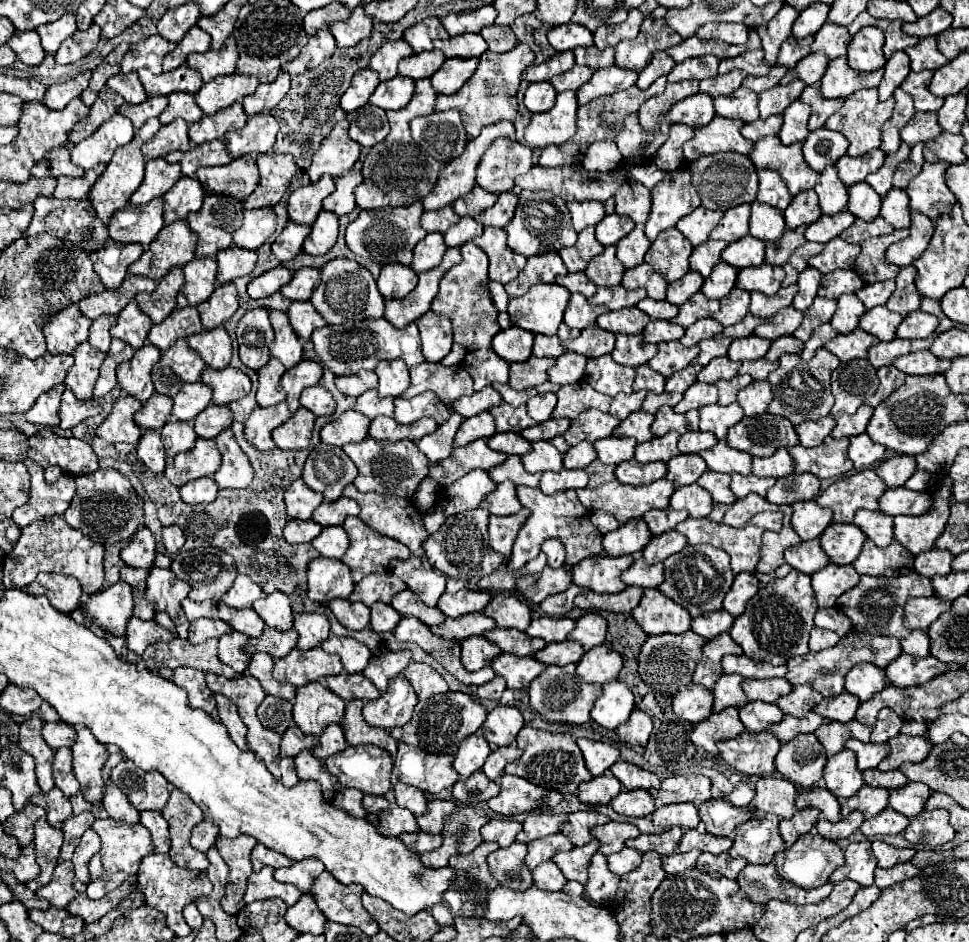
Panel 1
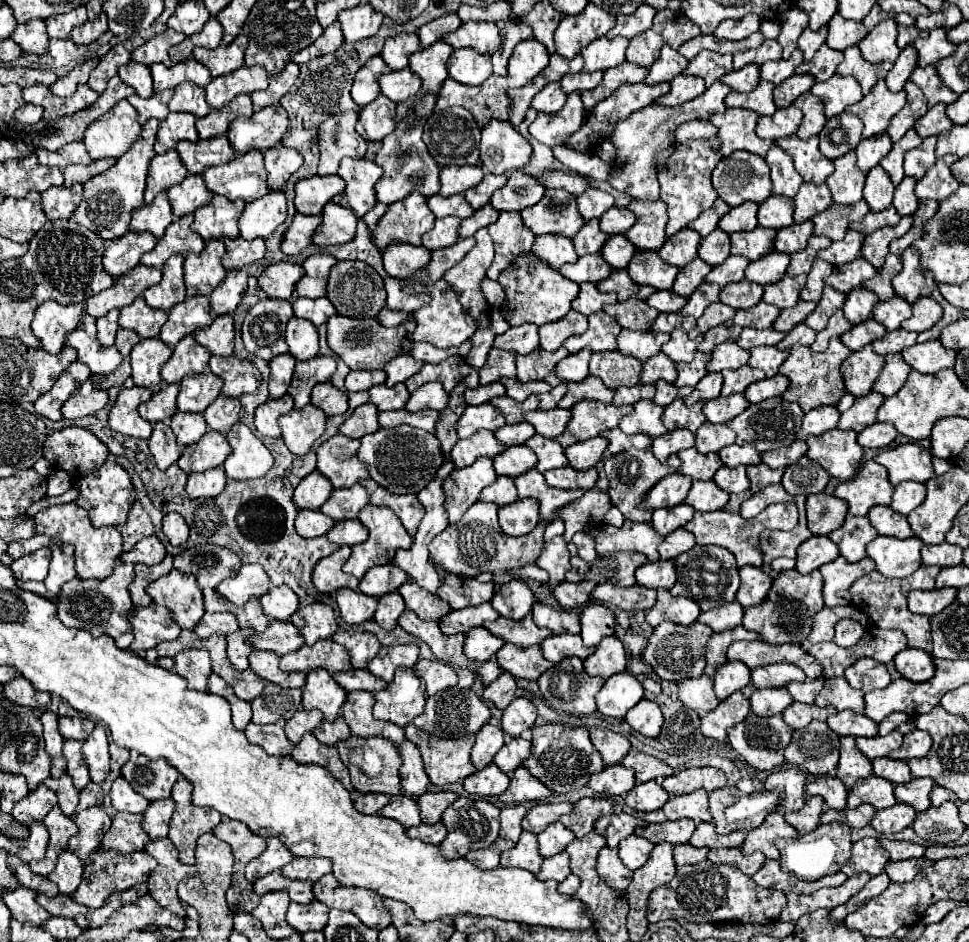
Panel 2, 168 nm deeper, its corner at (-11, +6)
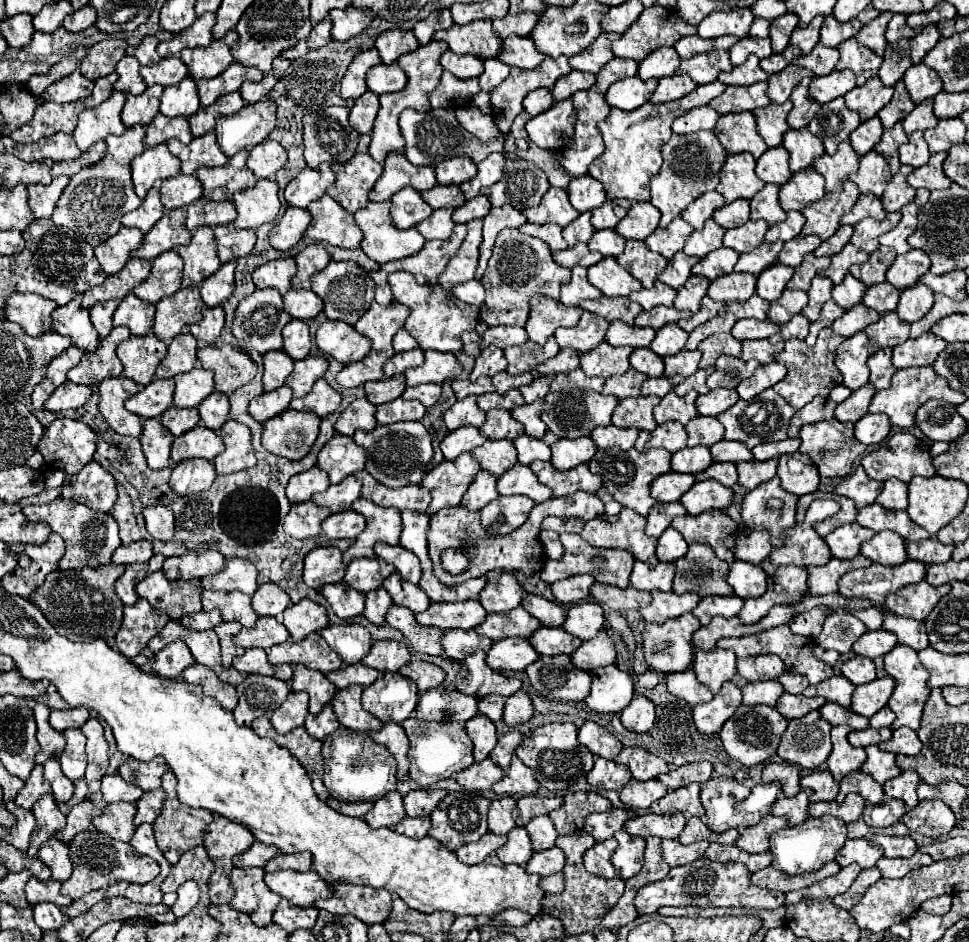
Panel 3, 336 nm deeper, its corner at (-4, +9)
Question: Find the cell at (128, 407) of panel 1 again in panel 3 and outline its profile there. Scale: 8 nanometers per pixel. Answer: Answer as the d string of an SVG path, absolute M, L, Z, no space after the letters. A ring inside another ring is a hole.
M106 378L100 384L100 414L108 422L108 426L116 434L128 434L128 436L140 436L142 434L142 418L128 412L124 408L124 402L134 396L140 386L130 378Z

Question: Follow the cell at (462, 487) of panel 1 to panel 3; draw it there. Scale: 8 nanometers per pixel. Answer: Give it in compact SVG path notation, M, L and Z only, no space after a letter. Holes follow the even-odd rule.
M462 454L458 460L444 460L422 478L422 486L430 490L432 502L428 506L428 514L436 514L446 506L458 506L466 488L474 482L480 472L480 462L472 454Z

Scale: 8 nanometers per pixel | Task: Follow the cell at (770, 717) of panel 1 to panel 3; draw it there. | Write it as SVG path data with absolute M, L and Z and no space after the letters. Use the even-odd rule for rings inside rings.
M778 680L768 682L752 682L742 688L742 704L754 706L754 704L768 704L776 706L778 698L784 694L784 688Z

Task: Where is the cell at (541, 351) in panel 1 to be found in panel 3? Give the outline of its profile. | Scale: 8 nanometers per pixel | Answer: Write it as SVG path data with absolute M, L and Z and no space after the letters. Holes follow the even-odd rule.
M538 296L538 300L530 304L530 320L526 322L528 338L534 344L542 346L546 344L548 336L556 332L556 328L574 326L578 324L580 316L582 316L582 310L578 308L566 308L562 302L542 300L542 296Z

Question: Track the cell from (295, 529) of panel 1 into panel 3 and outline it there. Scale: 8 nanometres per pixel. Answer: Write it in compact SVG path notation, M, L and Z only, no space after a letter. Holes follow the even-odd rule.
M312 500L302 504L292 504L288 516L284 518L284 530L292 538L310 538L320 534L320 522L328 518L328 508L318 508Z

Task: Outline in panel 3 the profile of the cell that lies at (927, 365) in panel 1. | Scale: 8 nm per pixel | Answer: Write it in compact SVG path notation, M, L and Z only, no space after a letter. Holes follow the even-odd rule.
M926 332L918 338L908 338L904 344L896 346L892 354L892 364L896 368L930 366L934 364L942 348L946 348L946 342L936 338L932 332Z

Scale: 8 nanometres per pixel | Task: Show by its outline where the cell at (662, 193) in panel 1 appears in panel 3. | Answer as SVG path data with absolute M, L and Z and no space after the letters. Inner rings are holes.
M700 130L692 134L672 134L672 138L662 148L662 156L664 164L658 176L654 176L654 180L650 182L650 194L652 194L650 202L662 212L660 228L666 228L674 218L678 218L688 208L688 204L692 204L708 190L716 188L718 172L728 152L718 142L712 130Z

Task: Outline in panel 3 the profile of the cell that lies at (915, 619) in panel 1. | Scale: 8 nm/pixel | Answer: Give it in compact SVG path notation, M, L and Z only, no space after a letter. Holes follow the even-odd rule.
M922 580L918 584L910 584L910 586L898 590L896 594L890 594L886 598L886 606L898 616L924 620L936 606L936 602L942 596L946 596L948 592L950 592L950 584L934 588L926 580Z

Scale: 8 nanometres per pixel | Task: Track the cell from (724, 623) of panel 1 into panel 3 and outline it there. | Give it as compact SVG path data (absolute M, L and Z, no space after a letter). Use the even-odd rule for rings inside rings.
M706 596L698 602L692 614L702 622L702 626L706 626L714 616L724 616L724 618L736 616L742 610L742 606L744 600L738 596Z

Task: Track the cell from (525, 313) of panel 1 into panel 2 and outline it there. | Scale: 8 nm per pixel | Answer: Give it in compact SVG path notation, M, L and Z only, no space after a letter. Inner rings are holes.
M529 251L529 255L519 255L517 261L513 261L497 279L505 291L505 303L501 307L503 317L511 327L523 325L523 323L535 323L537 327L557 321L571 309L571 301L579 293L579 285L565 279L559 271L553 271L547 267L547 263L541 263L537 255Z

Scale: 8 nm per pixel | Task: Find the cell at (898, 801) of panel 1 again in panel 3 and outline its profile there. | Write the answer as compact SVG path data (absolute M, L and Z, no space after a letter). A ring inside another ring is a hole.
M906 770L902 772L898 778L888 780L884 784L884 792L890 798L900 798L906 802L906 806L914 808L918 804L918 784L920 784L920 776L914 770Z

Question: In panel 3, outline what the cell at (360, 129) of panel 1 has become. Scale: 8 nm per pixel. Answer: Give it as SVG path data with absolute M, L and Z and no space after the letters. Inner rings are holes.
M374 92L362 94L350 110L350 126L358 134L370 134L376 112L378 112L378 94L374 94Z

